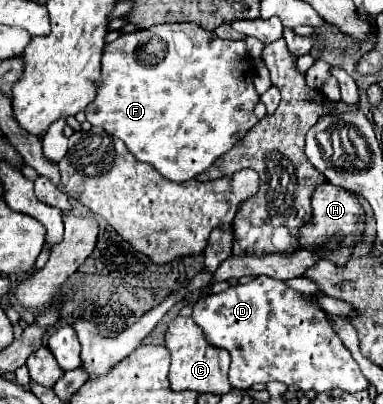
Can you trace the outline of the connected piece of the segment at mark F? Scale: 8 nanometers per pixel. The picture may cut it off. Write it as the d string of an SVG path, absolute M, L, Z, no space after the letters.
M182 23L182 25L154 25L150 29L120 35L116 41L106 43L106 49L102 53L102 75L98 79L96 97L84 109L84 113L86 113L86 121L90 121L92 125L98 125L104 131L108 131L110 135L122 139L128 147L128 151L138 161L154 165L158 169L158 173L162 173L170 181L188 181L188 179L194 179L198 173L206 171L218 157L228 153L258 123L258 119L254 115L254 107L256 107L258 101L260 101L260 97L258 97L258 93L254 89L254 83L252 83L246 43L244 41L226 41L226 39L220 39L214 31L206 31L206 29L202 29L198 25L192 25L192 23Z

